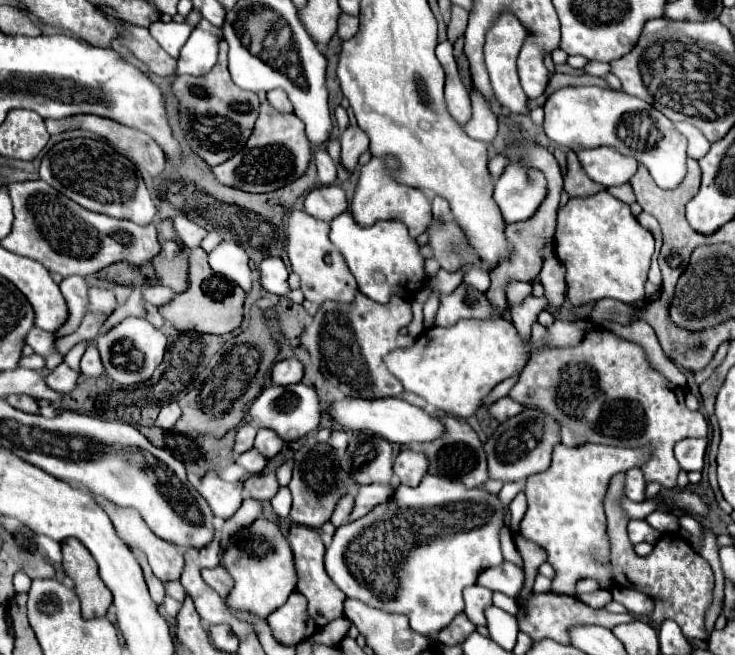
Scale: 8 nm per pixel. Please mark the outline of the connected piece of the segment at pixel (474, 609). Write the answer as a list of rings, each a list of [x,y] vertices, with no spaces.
[[[471,585],[465,589],[465,613],[475,625],[485,625],[485,607],[491,605],[491,589],[485,589],[481,585]]]

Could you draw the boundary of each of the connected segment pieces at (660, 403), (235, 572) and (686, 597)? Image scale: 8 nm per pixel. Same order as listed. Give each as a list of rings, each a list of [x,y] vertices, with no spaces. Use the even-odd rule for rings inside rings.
[[[601,327],[591,329],[579,345],[575,347],[547,347],[537,343],[531,353],[531,361],[521,371],[519,383],[509,393],[521,405],[533,405],[551,413],[561,425],[561,443],[567,447],[579,447],[583,443],[603,443],[613,447],[639,447],[651,445],[655,449],[653,459],[641,467],[647,481],[659,481],[663,487],[671,489],[677,485],[677,475],[681,471],[673,447],[685,437],[707,437],[709,421],[703,411],[689,411],[685,407],[685,393],[681,387],[671,385],[661,373],[655,373],[643,357],[643,349],[633,341],[621,339],[611,331]]]
[[[259,517],[249,527],[241,529],[231,537],[221,553],[221,567],[233,577],[235,585],[225,597],[225,603],[235,611],[247,611],[259,619],[267,619],[279,609],[293,593],[297,573],[293,565],[293,551],[289,541],[283,537],[277,523]]]
[[[617,473],[609,481],[609,489],[605,493],[603,505],[607,515],[607,527],[611,537],[611,565],[613,565],[613,577],[619,581],[621,575],[641,593],[649,595],[655,601],[655,611],[651,615],[651,621],[655,625],[661,625],[663,619],[673,619],[685,637],[705,639],[705,613],[709,605],[713,603],[713,571],[711,565],[693,551],[693,547],[687,543],[687,539],[679,535],[665,535],[657,541],[655,549],[647,557],[639,557],[633,550],[633,545],[627,537],[627,525],[631,519],[621,509],[621,499],[625,499],[625,473]]]

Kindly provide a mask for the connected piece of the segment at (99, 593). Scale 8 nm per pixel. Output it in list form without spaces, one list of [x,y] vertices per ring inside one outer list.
[[[65,539],[63,549],[63,567],[65,573],[75,581],[75,593],[81,599],[81,611],[85,619],[101,617],[113,603],[113,595],[103,585],[99,569],[89,549],[79,539]]]

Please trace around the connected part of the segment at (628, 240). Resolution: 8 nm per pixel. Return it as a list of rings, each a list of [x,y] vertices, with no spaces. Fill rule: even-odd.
[[[609,191],[595,193],[591,197],[573,197],[559,209],[557,233],[555,233],[555,255],[567,269],[567,297],[573,307],[589,301],[599,301],[605,297],[635,303],[645,297],[647,271],[651,267],[651,257],[655,251],[653,235],[639,225],[627,203],[615,199]]]

